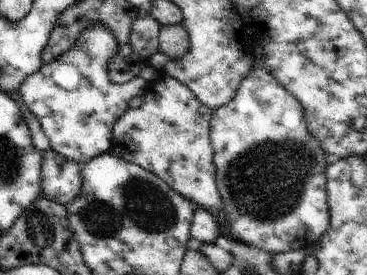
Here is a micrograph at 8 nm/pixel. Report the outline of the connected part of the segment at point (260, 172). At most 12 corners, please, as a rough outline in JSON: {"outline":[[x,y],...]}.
{"outline":[[255,58],[211,111],[229,233],[265,253],[329,229],[326,151]]}

